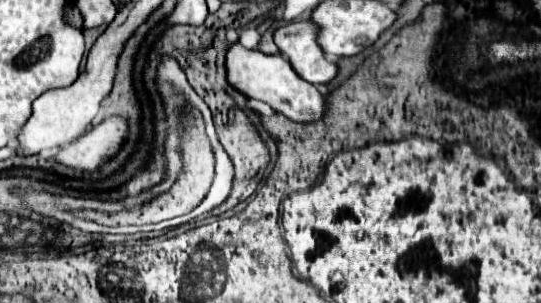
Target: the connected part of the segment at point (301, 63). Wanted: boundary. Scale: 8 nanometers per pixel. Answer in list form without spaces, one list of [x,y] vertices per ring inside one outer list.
[[[312,20],[280,26],[274,32],[274,42],[300,74],[310,84],[328,84],[336,78],[336,64],[326,60],[324,50],[318,44],[320,28]]]

